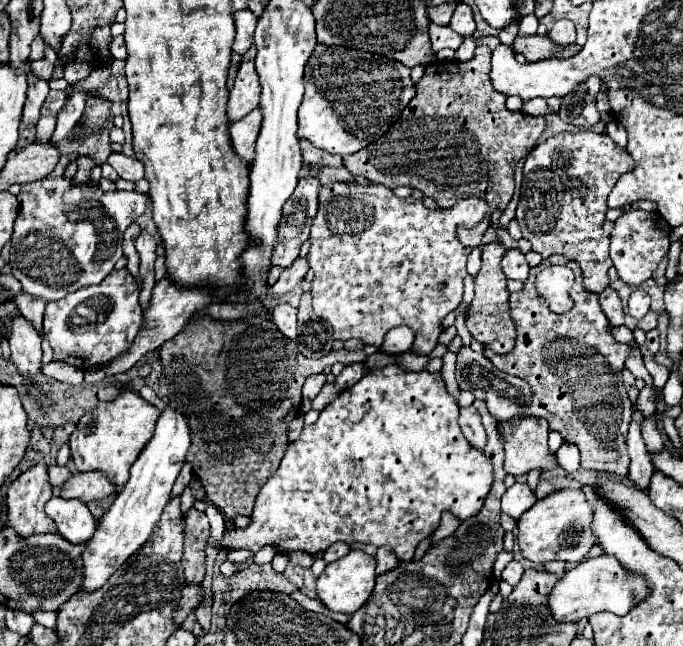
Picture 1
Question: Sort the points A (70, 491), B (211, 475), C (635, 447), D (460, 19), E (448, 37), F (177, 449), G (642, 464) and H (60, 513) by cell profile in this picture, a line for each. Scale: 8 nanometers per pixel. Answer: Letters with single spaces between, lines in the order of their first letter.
A
B
C G
D
E
F
H

